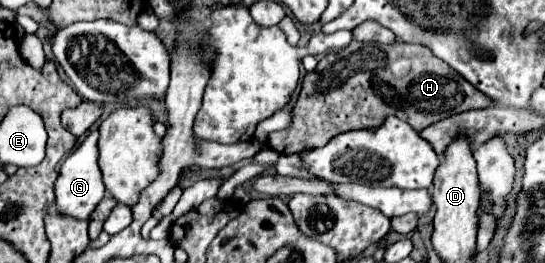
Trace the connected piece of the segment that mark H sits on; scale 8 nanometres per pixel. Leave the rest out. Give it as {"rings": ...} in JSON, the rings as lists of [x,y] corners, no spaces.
{"rings":[[[352,41],[346,49],[332,51],[324,59],[320,59],[316,71],[306,73],[302,81],[302,91],[298,95],[298,101],[294,105],[294,117],[290,127],[270,133],[268,145],[284,155],[300,153],[306,149],[316,149],[326,145],[334,135],[350,131],[350,129],[364,129],[364,127],[378,127],[388,115],[396,115],[402,121],[408,121],[412,129],[422,131],[428,125],[446,119],[454,113],[462,113],[468,109],[484,109],[492,105],[492,101],[474,85],[470,85],[460,73],[450,69],[442,59],[434,57],[430,49],[424,45],[406,45],[406,43],[394,43],[394,45],[374,45],[374,43],[358,43]]]}

